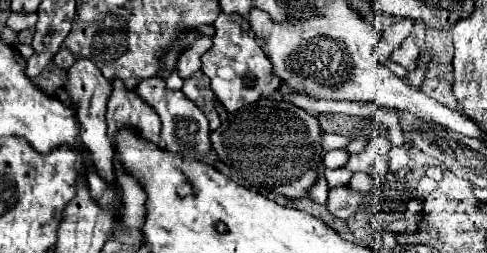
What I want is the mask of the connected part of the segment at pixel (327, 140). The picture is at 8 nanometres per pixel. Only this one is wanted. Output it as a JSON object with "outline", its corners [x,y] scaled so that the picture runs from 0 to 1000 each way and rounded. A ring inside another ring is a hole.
{"outline":[[[669,526],[661,545],[661,585],[667,605],[682,589],[708,585],[719,565],[717,534],[700,534],[690,526]]]}

